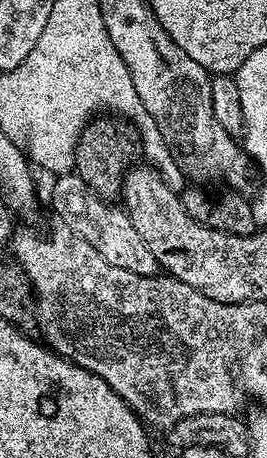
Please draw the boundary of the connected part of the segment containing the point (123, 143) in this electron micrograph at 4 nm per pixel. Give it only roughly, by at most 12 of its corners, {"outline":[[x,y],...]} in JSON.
{"outline":[[97,115],[78,139],[74,171],[115,202],[133,168],[129,122]]}

